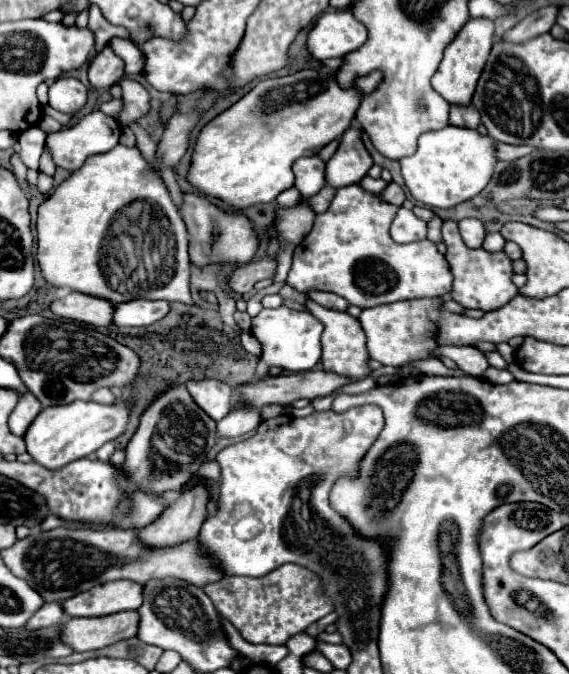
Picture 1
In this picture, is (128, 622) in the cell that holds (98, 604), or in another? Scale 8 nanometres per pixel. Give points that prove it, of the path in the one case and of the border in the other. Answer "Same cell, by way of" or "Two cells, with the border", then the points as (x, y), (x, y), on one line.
Two cells, with the border (66, 618), (100, 617), (107, 616), (110, 614), (116, 614), (116, 612), (138, 611)

